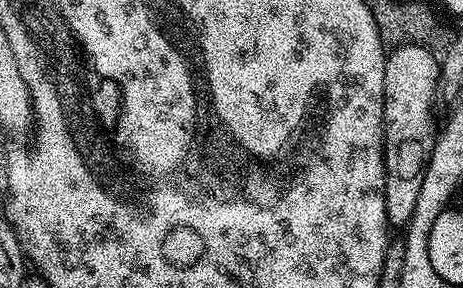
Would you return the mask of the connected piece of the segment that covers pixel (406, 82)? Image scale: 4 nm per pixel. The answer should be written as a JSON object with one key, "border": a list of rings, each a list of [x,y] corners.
{"border":[[[401,43],[394,48],[395,52],[387,55],[385,65],[385,89],[383,90],[383,164],[385,165],[385,213],[388,224],[392,228],[406,228],[410,224],[413,213],[417,209],[417,197],[427,172],[427,163],[435,148],[437,123],[435,127],[435,111],[431,106],[435,103],[435,90],[440,90],[439,65],[436,52],[419,43]]]}

